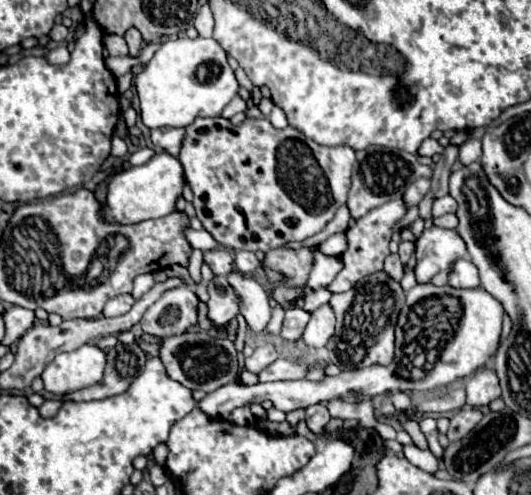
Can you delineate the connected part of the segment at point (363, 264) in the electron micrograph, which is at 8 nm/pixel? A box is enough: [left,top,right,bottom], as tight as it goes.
[327,200,407,294]

